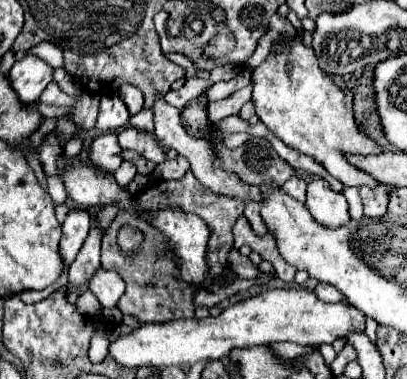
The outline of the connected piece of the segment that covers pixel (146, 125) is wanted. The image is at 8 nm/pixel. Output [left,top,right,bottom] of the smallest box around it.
[129,109,154,132]

